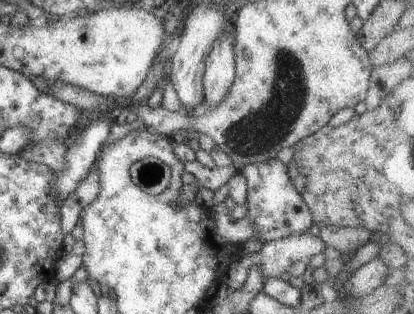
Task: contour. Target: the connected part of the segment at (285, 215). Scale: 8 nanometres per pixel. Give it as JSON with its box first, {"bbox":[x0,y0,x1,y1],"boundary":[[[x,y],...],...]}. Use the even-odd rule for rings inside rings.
{"bbox":[238,159,313,243],"boundary":[[[279,159],[247,164],[238,169],[247,180],[247,217],[256,228],[256,237],[263,243],[308,233],[313,224],[312,213],[300,193],[294,188],[286,165]]]}

